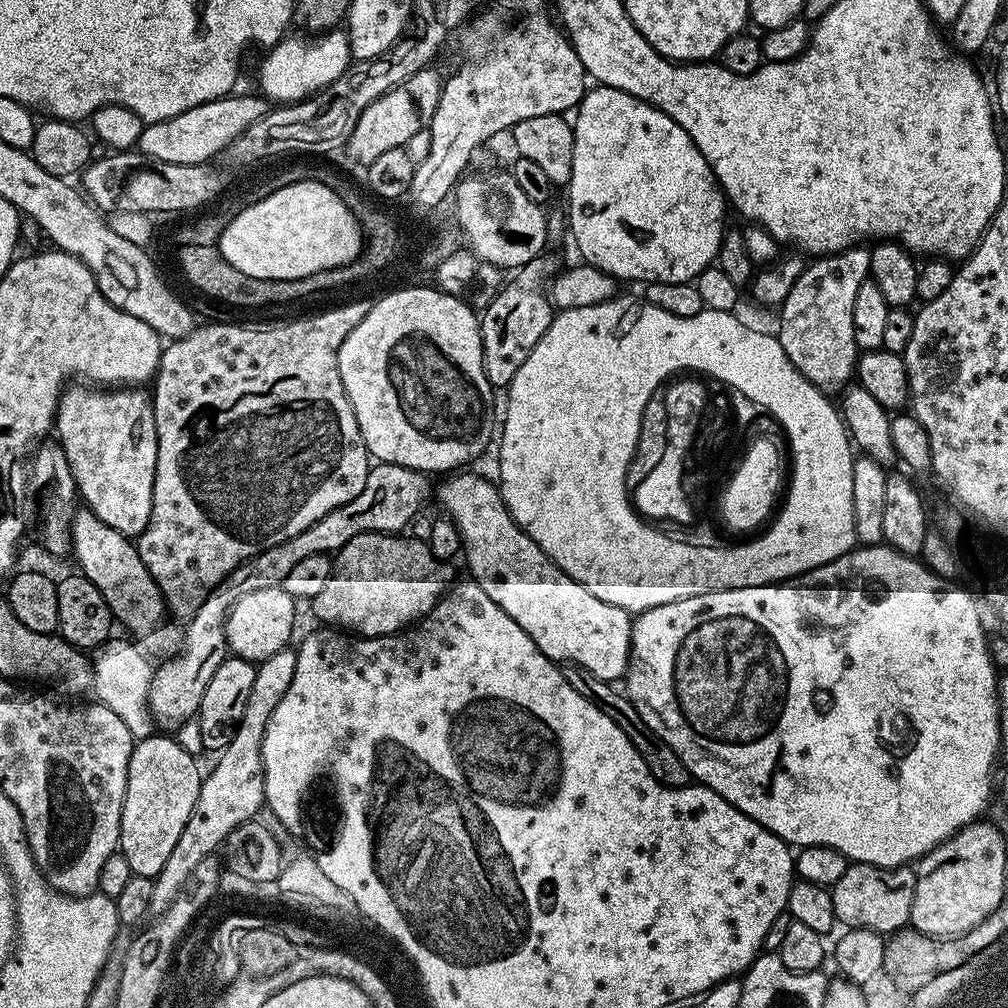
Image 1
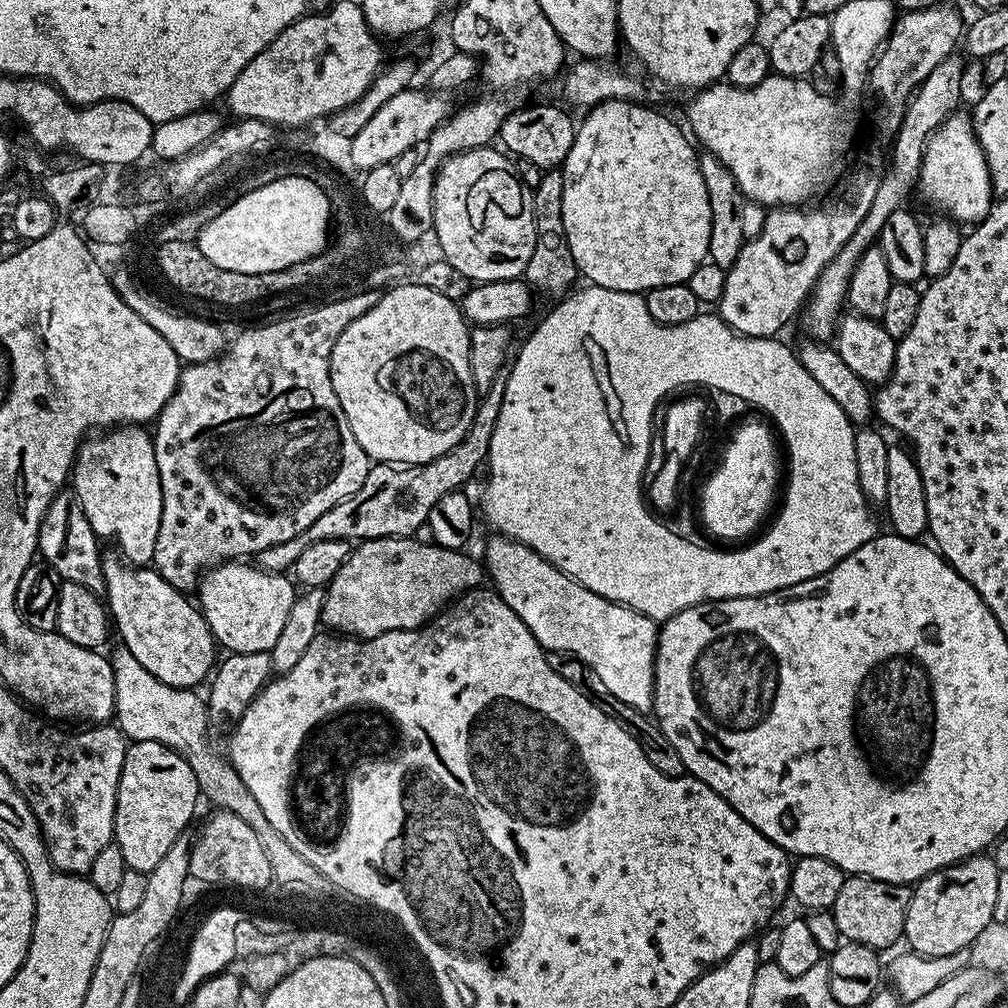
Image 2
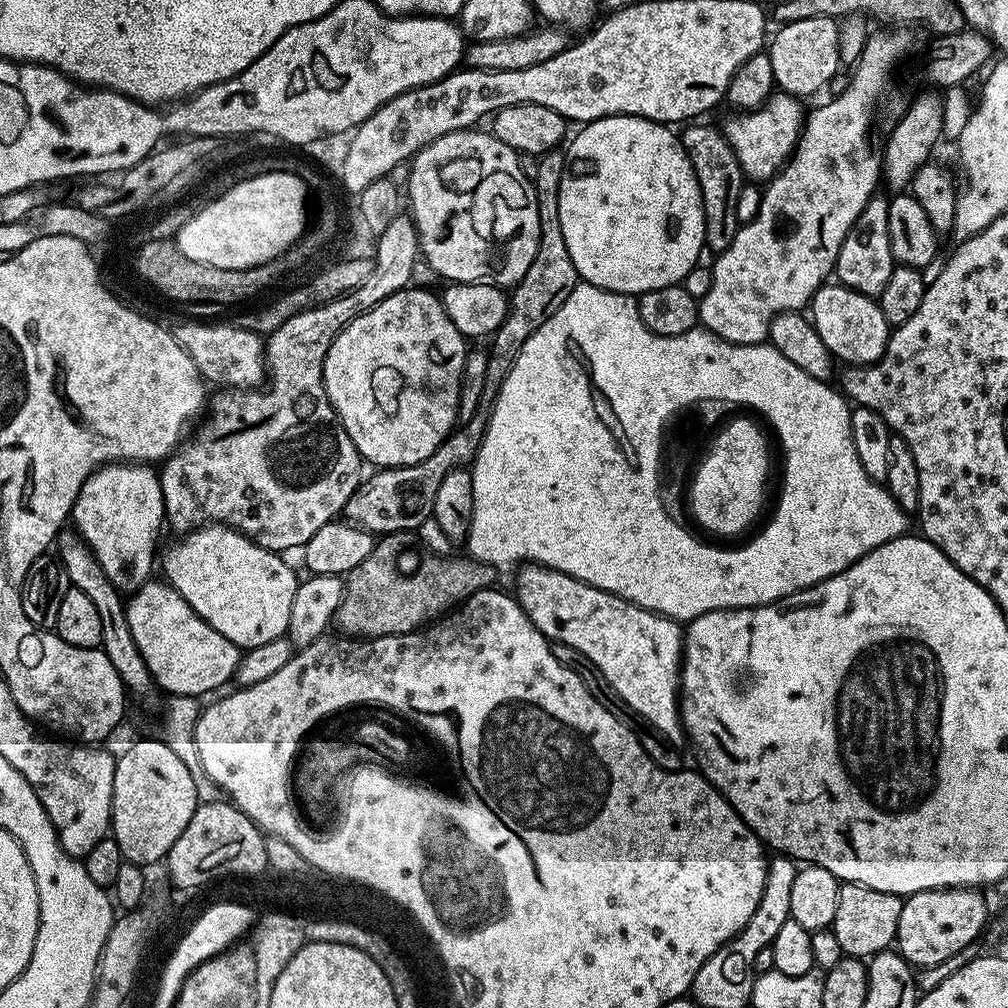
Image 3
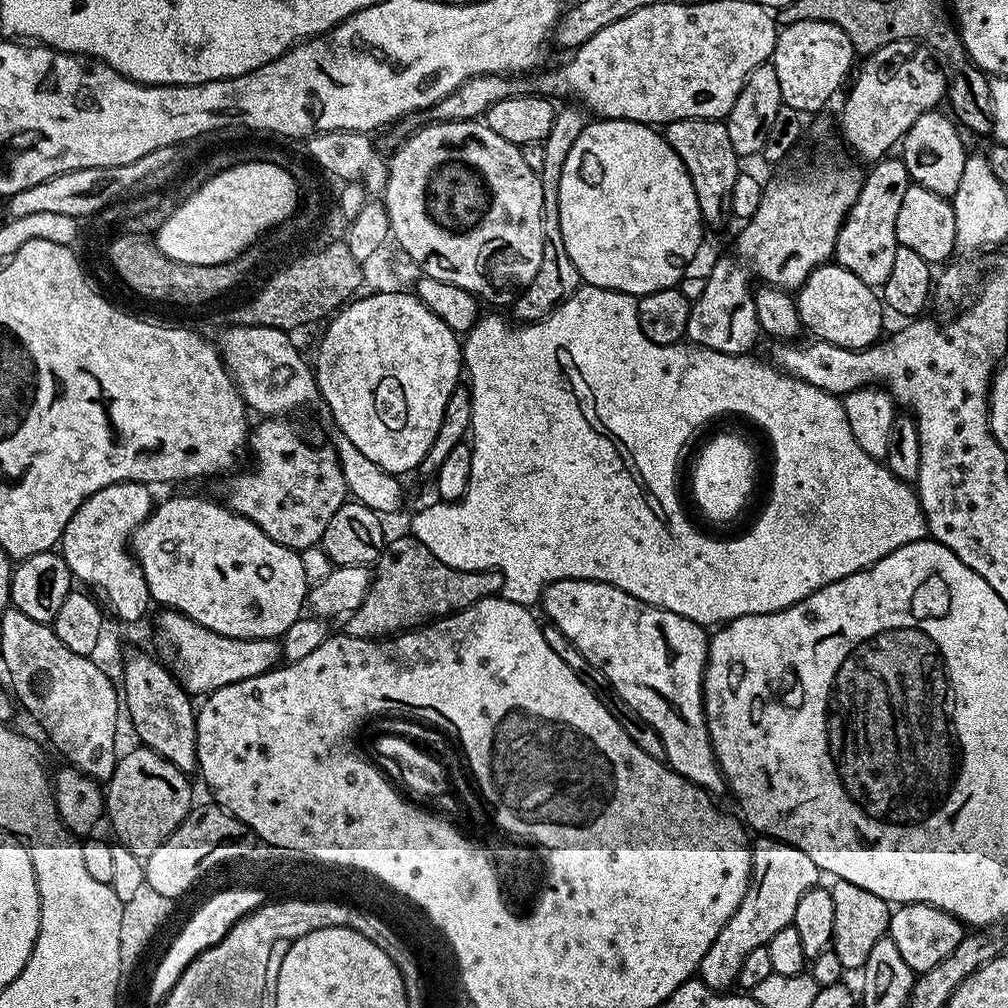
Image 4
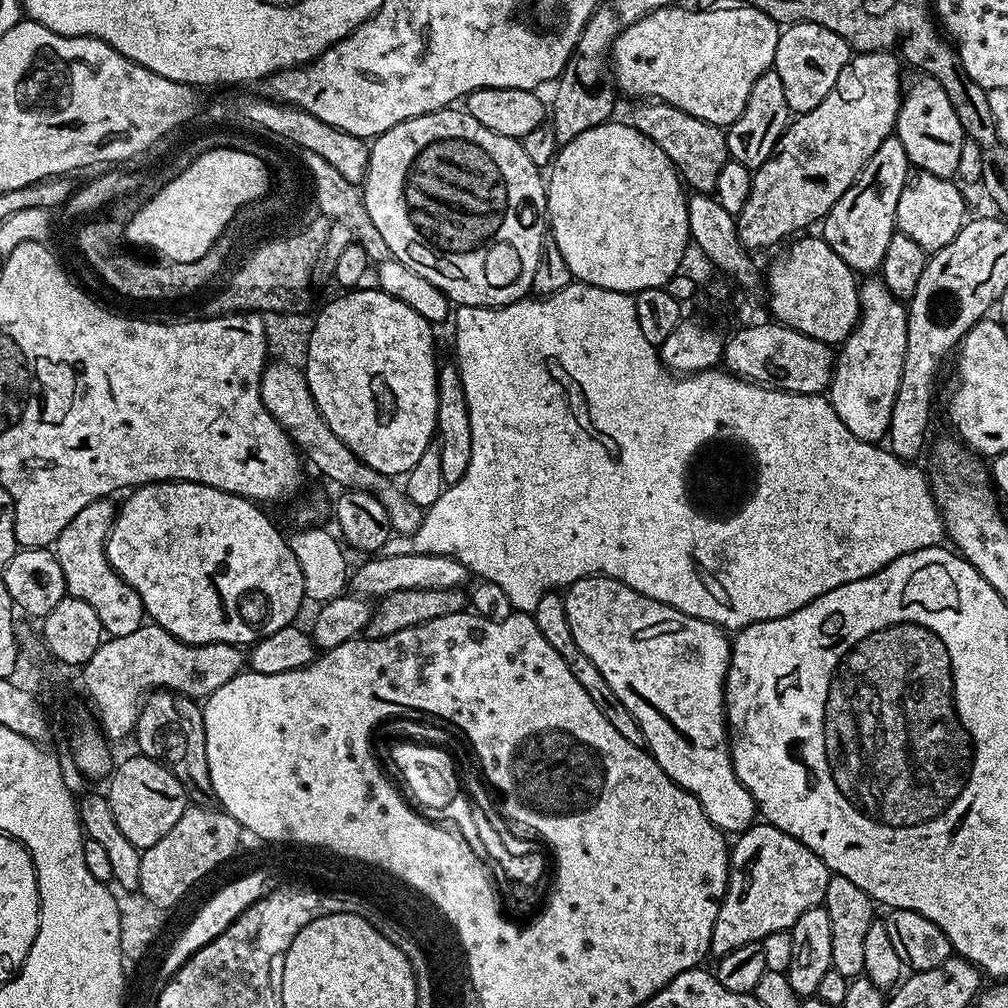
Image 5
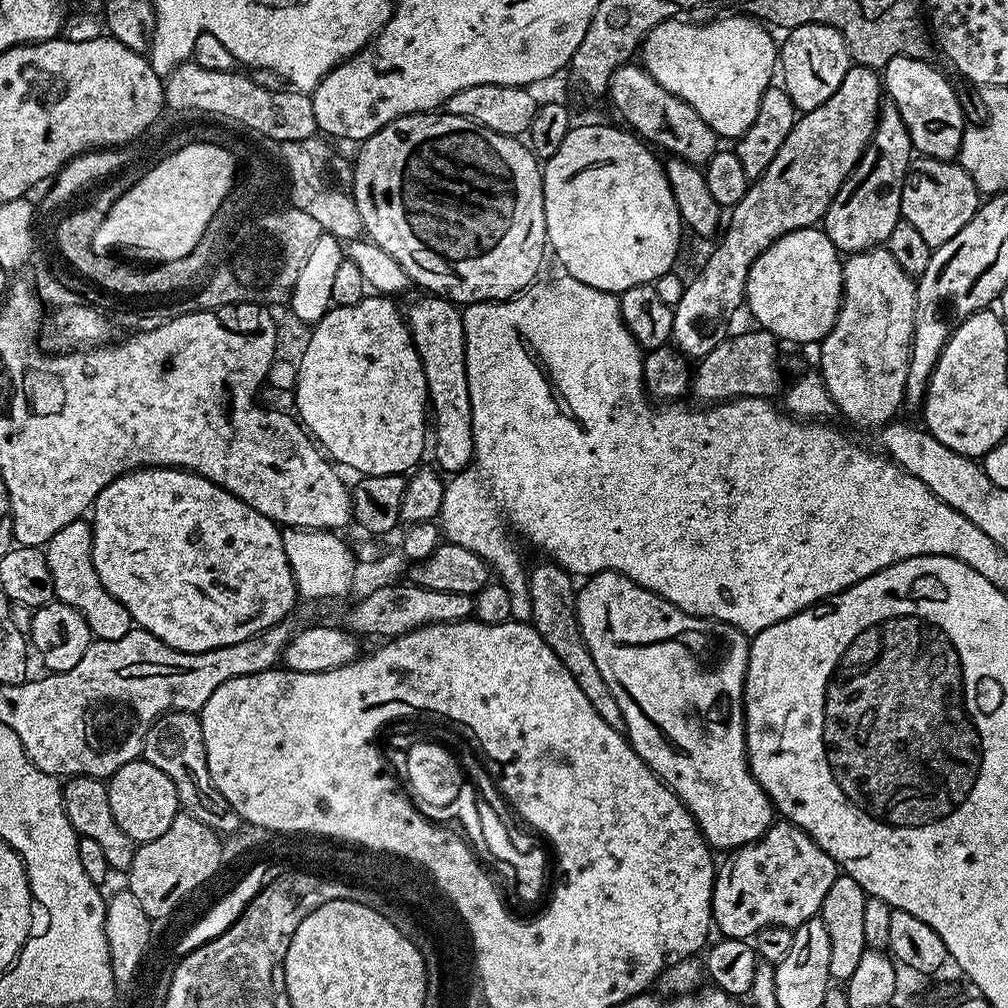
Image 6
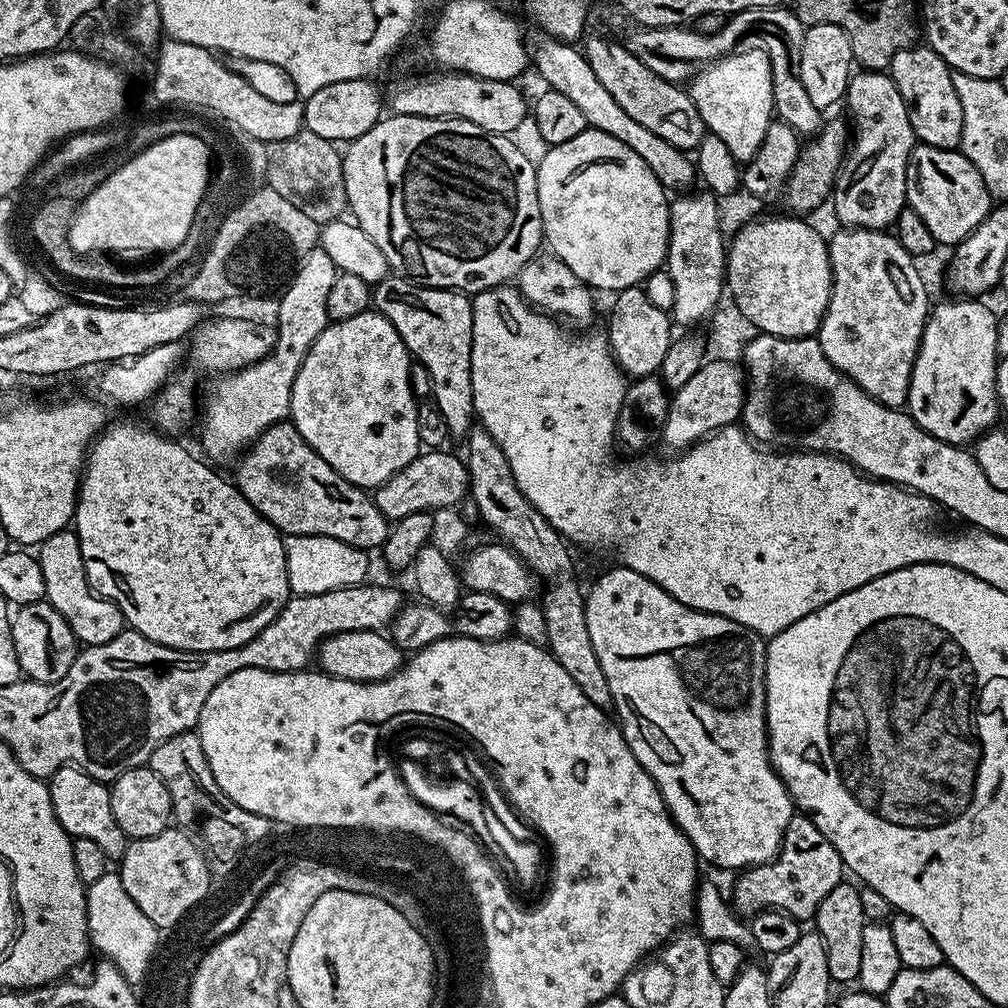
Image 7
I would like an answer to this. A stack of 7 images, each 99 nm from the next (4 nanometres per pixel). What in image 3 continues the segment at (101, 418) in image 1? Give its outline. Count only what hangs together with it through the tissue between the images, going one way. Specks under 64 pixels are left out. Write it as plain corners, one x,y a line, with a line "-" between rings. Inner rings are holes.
117,462
97,468
78,490
70,520
112,585
121,594
137,592
153,575
152,563
158,560
156,539
160,524
162,528
166,520
157,469
144,462

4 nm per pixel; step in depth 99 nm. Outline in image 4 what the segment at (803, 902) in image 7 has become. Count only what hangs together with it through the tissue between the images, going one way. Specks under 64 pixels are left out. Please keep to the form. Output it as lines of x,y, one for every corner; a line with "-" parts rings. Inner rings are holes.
759,837
757,841
751,847
752,877
746,894
730,922
722,926
718,938
714,938
710,950
706,950
698,969
699,980
715,992
727,993
731,989
728,987
737,983
746,954
767,946
778,930
789,927
794,910
798,910
798,898
821,883
820,868
805,851
768,837

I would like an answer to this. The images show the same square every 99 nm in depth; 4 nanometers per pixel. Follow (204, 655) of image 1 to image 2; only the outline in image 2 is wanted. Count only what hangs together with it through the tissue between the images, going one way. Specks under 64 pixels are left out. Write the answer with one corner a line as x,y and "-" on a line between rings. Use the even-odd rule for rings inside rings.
507,367
498,370
498,378
494,378
494,386
490,386
490,390
479,397
476,417
466,438
462,442
458,442
458,446
454,446
454,450
450,450
425,464
373,463
366,474
366,482
362,482
362,486
358,486
358,490
354,490
354,494
350,494
350,498
346,498
335,504
330,510
326,510
326,514
322,514
322,518
318,518
318,522
310,522
310,526
306,526
306,530
302,530
302,534
290,538
290,542
278,542
278,546
266,546
266,550
255,553
255,563
266,572
284,574
295,565
298,554
302,554
302,550
306,550
306,546
310,546
314,542
322,542
323,540
359,542
383,536
412,536
419,525
428,522
430,510
434,510
434,502
438,502
438,498
442,498
442,494
463,489
464,483
479,468
481,471
485,467
490,450
490,438
494,438
494,426
498,426
498,414
502,410
502,402
506,394
508,374

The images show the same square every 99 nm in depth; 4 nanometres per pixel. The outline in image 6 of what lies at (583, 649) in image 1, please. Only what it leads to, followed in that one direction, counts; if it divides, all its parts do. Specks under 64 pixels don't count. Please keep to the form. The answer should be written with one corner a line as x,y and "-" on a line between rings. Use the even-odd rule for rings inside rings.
599,572
596,576
587,577
583,584
576,593
576,617
580,623
580,633
588,643
588,649
596,660
598,670
602,670
602,678
606,678
606,686
610,686
610,694
614,694
618,702
618,710
622,710
626,718
628,743
688,807
688,813
696,819
701,834
713,849
735,850
744,844
754,843
774,823
774,809
771,798
764,793
762,786
758,786
758,782
748,770
748,751
744,733
744,679
748,665
749,637
720,620
705,620
702,616
686,614
678,606
663,600
658,594
638,586
623,572

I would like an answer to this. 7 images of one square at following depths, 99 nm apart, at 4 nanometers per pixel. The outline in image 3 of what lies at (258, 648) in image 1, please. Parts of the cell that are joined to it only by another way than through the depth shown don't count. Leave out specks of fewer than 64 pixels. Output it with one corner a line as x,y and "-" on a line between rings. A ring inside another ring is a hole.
207,523
202,528
194,528
191,532
181,535
176,538
176,541
169,546
168,549
163,549
162,564
164,560
163,579
172,585
174,590
178,590
178,594
182,594
182,598
186,598
186,602
190,602
193,610
199,614
210,626
214,626
214,630
218,630
218,634
222,634
222,638
230,638
230,642
234,642
242,650
253,648
254,646
262,646
262,642
274,642
281,639
287,633
288,623
290,622
290,606
294,603
294,594
298,583
298,575
290,565
284,561
283,555
277,554
258,546
248,536
243,536
242,533
234,528
228,528
225,524
210,524

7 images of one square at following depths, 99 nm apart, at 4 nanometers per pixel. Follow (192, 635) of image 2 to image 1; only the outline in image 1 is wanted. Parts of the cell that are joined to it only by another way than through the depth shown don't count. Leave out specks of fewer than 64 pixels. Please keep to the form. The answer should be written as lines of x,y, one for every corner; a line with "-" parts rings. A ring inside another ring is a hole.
80,510
72,517
71,555
76,556
80,563
79,571
90,582
94,582
94,586
98,586
113,617
119,623
121,620
133,632
133,637
141,636
144,639
145,649
168,648
172,643
177,643
178,632
160,624
166,617
164,596
150,570
146,570
135,543
129,537
114,530
114,526
106,526
106,522
102,522
102,518
98,518
93,512

